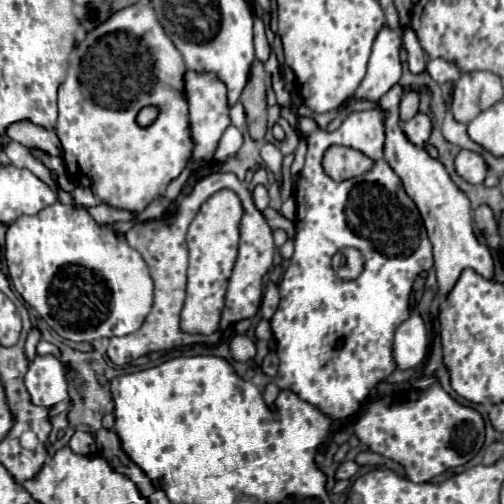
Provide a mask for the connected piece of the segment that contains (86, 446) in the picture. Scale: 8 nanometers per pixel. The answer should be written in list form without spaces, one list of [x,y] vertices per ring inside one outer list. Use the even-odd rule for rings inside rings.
[[[75,431],[75,435],[69,441],[69,447],[79,453],[79,455],[93,455],[97,453],[97,445],[95,445],[95,437],[87,431]]]

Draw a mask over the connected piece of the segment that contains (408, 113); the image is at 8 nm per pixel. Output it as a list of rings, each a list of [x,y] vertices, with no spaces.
[[[409,91],[401,97],[401,103],[399,103],[399,119],[401,123],[409,121],[415,113],[417,113],[417,107],[419,107],[419,97],[415,91]]]

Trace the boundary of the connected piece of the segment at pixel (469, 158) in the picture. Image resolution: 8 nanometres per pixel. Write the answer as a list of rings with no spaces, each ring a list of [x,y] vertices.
[[[463,149],[455,157],[455,171],[467,183],[481,183],[485,179],[485,175],[487,175],[487,165],[477,153]]]

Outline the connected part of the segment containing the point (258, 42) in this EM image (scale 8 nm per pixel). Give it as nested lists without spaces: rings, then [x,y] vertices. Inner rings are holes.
[[[255,19],[255,55],[261,63],[265,63],[271,55],[271,45],[267,41],[267,35],[265,35],[265,25],[261,19]]]

